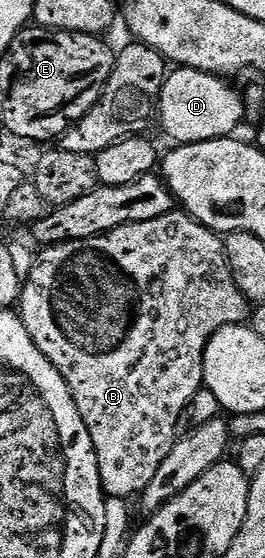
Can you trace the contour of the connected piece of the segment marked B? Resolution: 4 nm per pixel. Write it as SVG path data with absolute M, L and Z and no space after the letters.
M172 212L165 216L157 216L157 220L141 220L133 224L118 226L108 234L98 234L85 240L62 242L56 246L48 246L34 259L31 275L22 283L21 293L17 301L17 313L22 318L29 336L33 336L33 344L41 348L44 356L61 372L71 395L75 398L77 412L81 412L81 420L85 420L85 428L89 428L89 436L93 440L93 448L99 465L98 485L107 498L122 498L142 495L143 489L153 480L161 460L171 451L171 445L177 441L179 417L183 414L185 404L193 400L203 385L203 357L209 340L221 328L246 323L249 318L249 303L246 296L237 288L231 275L231 269L225 256L224 239L202 226L196 218L186 212Z

